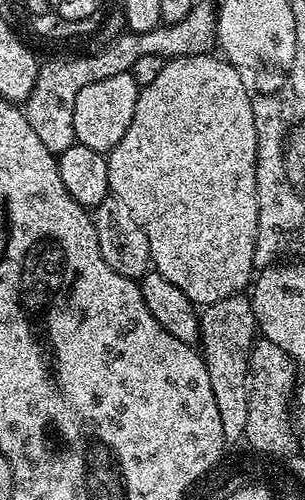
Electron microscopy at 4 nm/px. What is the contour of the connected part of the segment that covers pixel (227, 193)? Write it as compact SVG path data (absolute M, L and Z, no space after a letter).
M215 54L168 59L161 74L140 88L133 122L106 157L107 187L129 206L145 230L154 271L169 278L191 303L206 306L221 302L240 295L252 283L259 225L255 104L233 65Z

